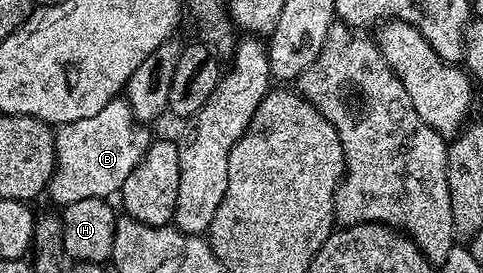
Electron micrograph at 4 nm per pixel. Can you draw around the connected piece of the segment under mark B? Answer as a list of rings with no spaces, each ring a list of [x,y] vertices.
[[[123,99],[107,103],[103,111],[90,115],[87,119],[75,119],[75,123],[67,123],[56,130],[53,142],[57,152],[57,167],[53,171],[53,178],[49,181],[48,196],[53,196],[61,207],[71,203],[79,203],[79,199],[91,199],[92,197],[103,197],[106,199],[120,194],[123,183],[131,171],[141,161],[142,155],[146,153],[151,144],[151,136],[142,122],[133,117],[131,107]]]

